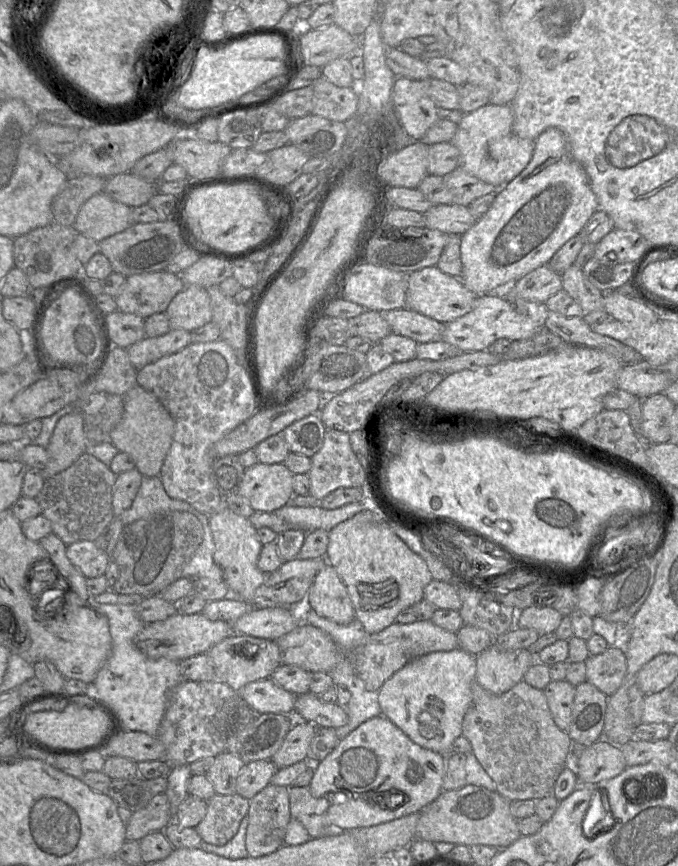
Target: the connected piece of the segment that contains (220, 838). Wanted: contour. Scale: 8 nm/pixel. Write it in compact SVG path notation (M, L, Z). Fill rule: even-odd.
M215 794L207 800L207 813L195 827L202 841L223 846L238 832L243 817L248 814L250 800L239 794Z

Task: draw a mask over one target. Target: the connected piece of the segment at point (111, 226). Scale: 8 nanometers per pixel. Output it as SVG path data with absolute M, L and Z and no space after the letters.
M100 192L82 205L73 227L99 243L133 224L132 208Z

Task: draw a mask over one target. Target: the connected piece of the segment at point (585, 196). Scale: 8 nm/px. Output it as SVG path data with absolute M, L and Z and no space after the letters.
M550 127L535 140L532 158L525 169L499 188L489 210L461 235L462 274L459 279L477 296L502 292L529 272L548 264L569 239L579 234L597 210L598 200L584 168L570 155L564 133Z

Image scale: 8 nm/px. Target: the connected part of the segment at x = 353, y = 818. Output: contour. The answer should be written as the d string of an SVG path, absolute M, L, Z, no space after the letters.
M379 715L340 739L331 753L314 764L308 788L313 797L327 799L332 831L353 830L423 810L443 791L445 764L445 755L414 743L391 720Z

